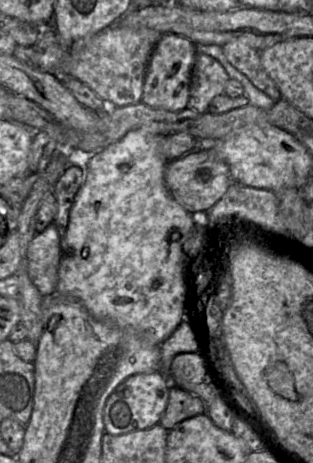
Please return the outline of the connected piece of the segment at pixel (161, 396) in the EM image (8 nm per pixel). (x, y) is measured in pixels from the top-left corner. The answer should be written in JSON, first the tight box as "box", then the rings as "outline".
{"box":[103,372,174,435],"outline":[[[153,372],[153,373],[140,373],[140,374],[135,374],[131,375],[128,378],[126,378],[122,383],[120,383],[114,391],[111,393],[111,395],[108,397],[105,407],[104,407],[104,413],[103,413],[103,420],[104,420],[104,425],[105,425],[105,432],[111,435],[122,435],[122,434],[127,434],[130,432],[138,431],[138,430],[145,430],[149,429],[158,423],[160,423],[161,417],[167,407],[168,404],[168,399],[169,399],[169,389],[171,385],[174,385],[170,383],[169,379],[161,372]]]}

